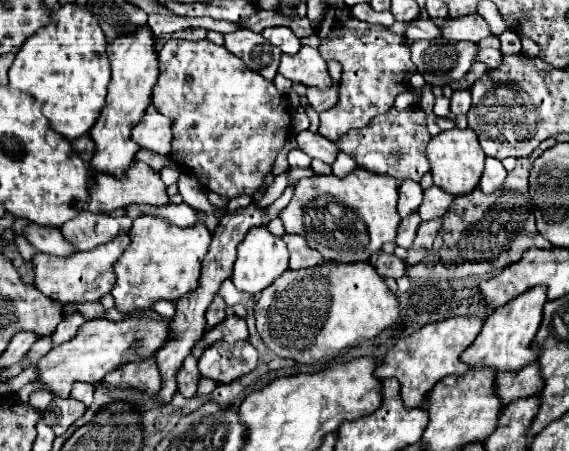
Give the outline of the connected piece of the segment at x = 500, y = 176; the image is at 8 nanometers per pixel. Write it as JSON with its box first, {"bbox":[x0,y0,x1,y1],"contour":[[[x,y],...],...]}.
{"bbox":[480,157,506,193],"contour":[[[486,157],[486,169],[484,169],[484,175],[480,179],[480,189],[484,193],[494,193],[498,187],[502,187],[506,179],[506,169],[500,161],[496,161],[494,157]]]}

